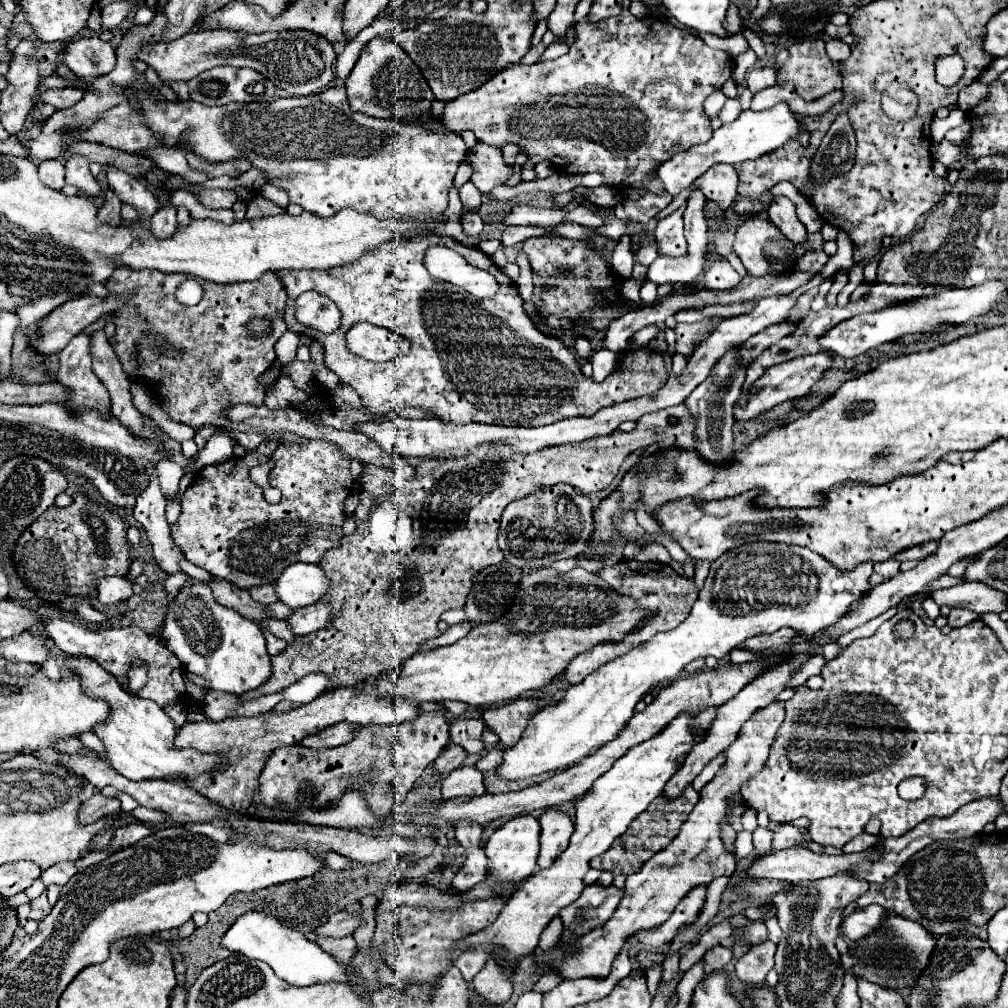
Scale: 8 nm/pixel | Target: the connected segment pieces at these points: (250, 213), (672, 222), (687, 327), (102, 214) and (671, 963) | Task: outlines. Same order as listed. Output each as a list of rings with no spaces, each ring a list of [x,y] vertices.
[[[253,198],[247,206],[247,214],[245,218],[263,218],[263,216],[277,216],[277,214],[285,214],[287,210],[279,204],[273,204],[267,198]]]
[[[677,210],[671,216],[657,222],[655,242],[659,256],[667,258],[687,256],[687,240],[683,234],[683,210]]]
[[[705,320],[695,324],[677,324],[675,334],[675,350],[685,358],[691,358],[693,352],[701,346],[701,338],[705,338]]]
[[[107,188],[105,192],[105,204],[99,208],[99,218],[101,222],[113,224],[113,226],[121,222],[121,200],[113,192],[113,188]]]
[[[674,952],[669,958],[663,962],[663,976],[661,982],[669,982],[676,974],[679,968],[680,956],[678,952]]]

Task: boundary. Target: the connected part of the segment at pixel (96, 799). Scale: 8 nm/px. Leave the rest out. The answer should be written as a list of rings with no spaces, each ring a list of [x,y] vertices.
[[[95,792],[93,798],[89,798],[87,802],[83,802],[81,810],[79,810],[79,820],[83,824],[89,824],[89,822],[97,822],[105,816],[111,816],[111,814],[117,814],[121,808],[121,802],[119,798],[107,798],[103,796],[101,792]]]

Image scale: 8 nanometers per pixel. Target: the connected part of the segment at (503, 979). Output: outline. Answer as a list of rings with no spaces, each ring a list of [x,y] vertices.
[[[487,960],[487,964],[483,966],[483,970],[473,978],[473,988],[477,988],[479,994],[479,1002],[481,1004],[503,1004],[511,998],[513,994],[513,982],[511,978],[505,974],[503,966],[497,964],[497,960]]]

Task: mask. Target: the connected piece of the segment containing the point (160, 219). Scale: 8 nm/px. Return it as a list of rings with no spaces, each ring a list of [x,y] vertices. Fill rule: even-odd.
[[[175,206],[159,208],[151,218],[151,230],[157,230],[157,236],[171,236],[177,228],[177,210]]]

